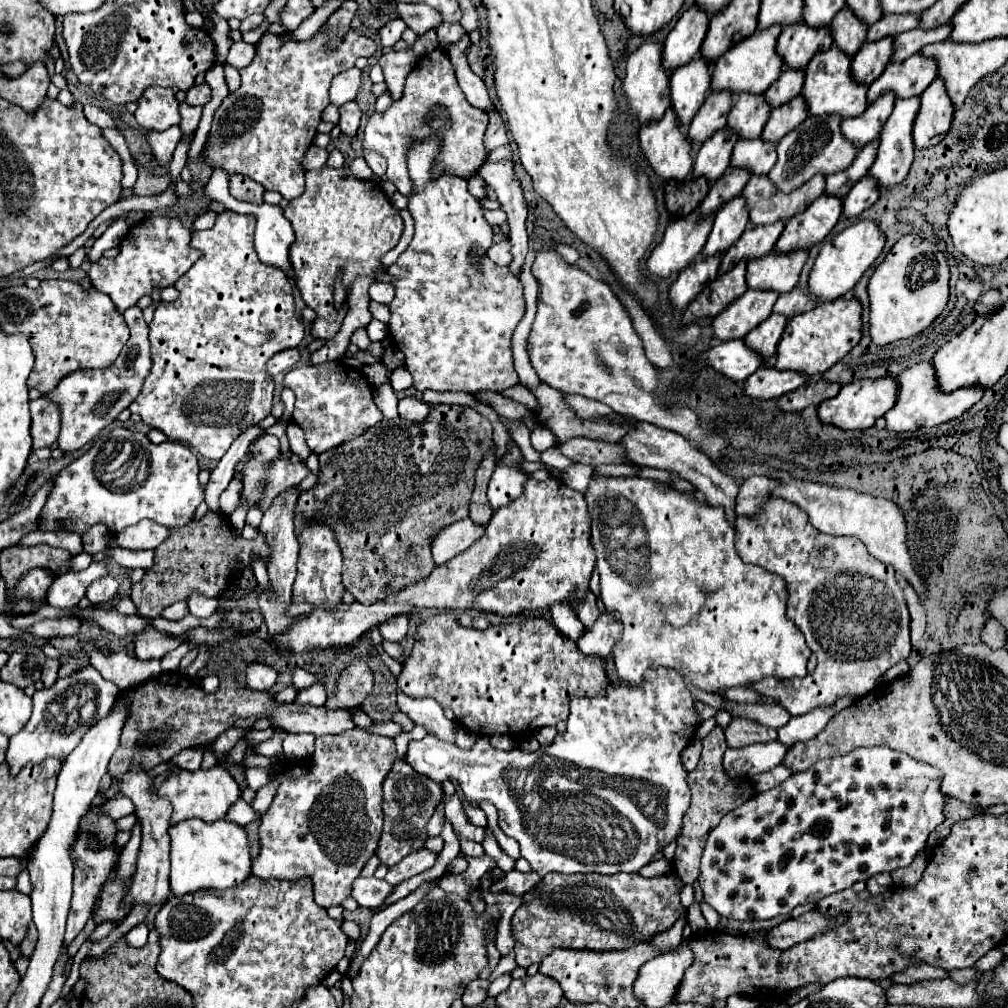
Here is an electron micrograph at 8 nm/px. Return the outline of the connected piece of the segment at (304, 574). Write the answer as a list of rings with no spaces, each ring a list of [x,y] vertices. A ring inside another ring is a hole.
[[[311,524],[307,530],[303,530],[299,536],[299,562],[297,562],[297,578],[293,584],[291,592],[291,602],[293,604],[319,604],[325,606],[327,610],[333,608],[345,588],[341,584],[341,550],[335,542],[335,534],[329,526],[323,524]]]

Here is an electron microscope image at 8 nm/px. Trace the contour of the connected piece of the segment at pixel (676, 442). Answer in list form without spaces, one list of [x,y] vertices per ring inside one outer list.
[[[635,420],[631,424],[631,428],[627,430],[627,434],[621,438],[621,444],[627,452],[627,458],[635,464],[679,472],[681,478],[689,480],[693,486],[697,486],[707,496],[711,506],[721,506],[727,514],[727,520],[733,524],[733,520],[737,518],[737,514],[735,514],[735,500],[739,494],[737,482],[733,478],[725,476],[705,454],[701,454],[697,448],[693,448],[683,436],[679,436],[667,428],[659,428],[655,424]]]

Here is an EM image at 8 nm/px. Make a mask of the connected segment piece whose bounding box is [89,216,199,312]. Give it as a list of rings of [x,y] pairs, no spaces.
[[[145,218],[129,228],[127,238],[121,242],[121,252],[113,260],[99,258],[91,264],[89,278],[97,290],[111,296],[117,310],[125,312],[127,308],[135,306],[141,296],[151,294],[155,288],[173,286],[175,280],[193,266],[199,252],[189,246],[189,238],[191,220],[187,218]]]

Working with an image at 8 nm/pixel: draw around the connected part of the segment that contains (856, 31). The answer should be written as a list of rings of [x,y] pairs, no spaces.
[[[847,6],[837,14],[835,22],[831,22],[829,26],[831,36],[835,46],[845,52],[847,56],[855,56],[857,50],[863,46],[865,42],[865,34],[867,34],[867,26],[863,26],[853,14],[851,10],[847,10]]]

